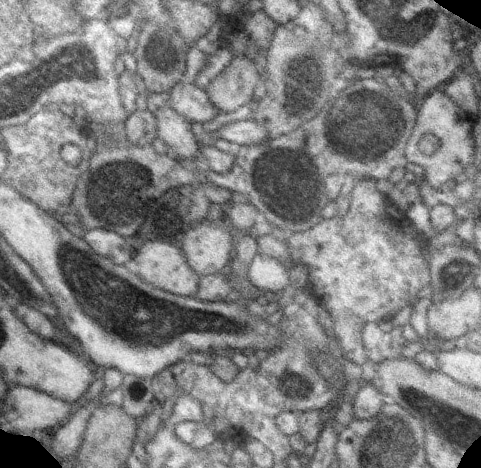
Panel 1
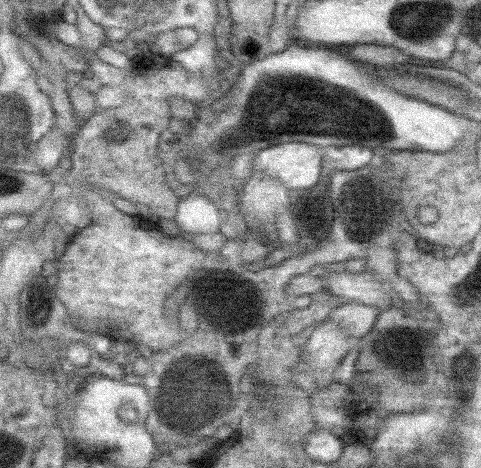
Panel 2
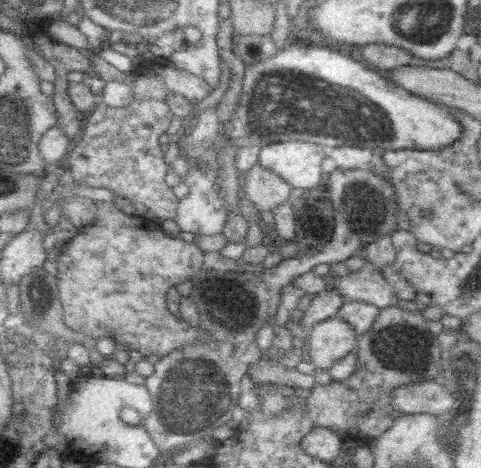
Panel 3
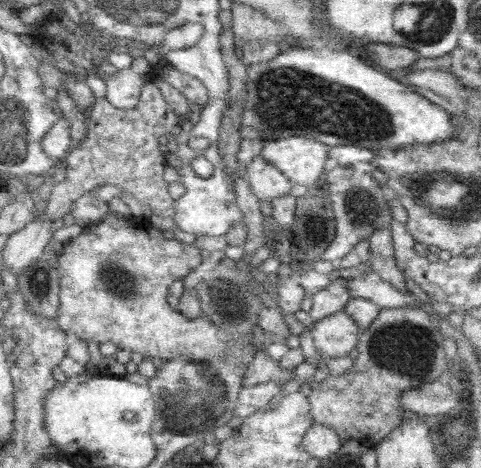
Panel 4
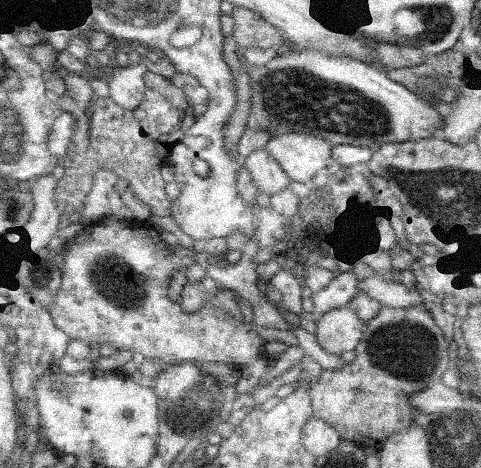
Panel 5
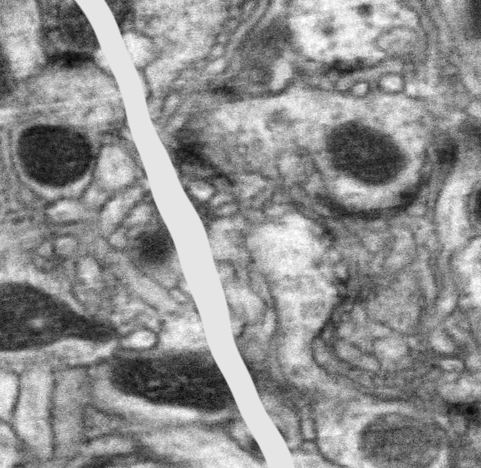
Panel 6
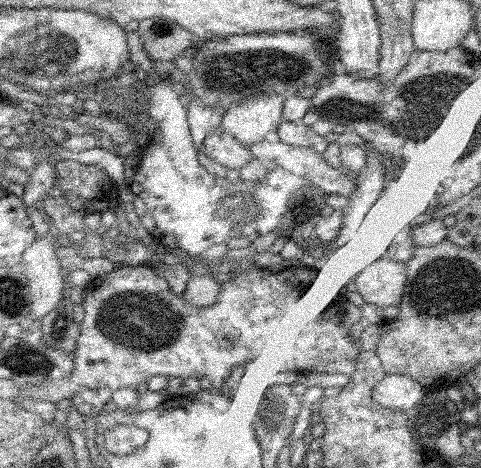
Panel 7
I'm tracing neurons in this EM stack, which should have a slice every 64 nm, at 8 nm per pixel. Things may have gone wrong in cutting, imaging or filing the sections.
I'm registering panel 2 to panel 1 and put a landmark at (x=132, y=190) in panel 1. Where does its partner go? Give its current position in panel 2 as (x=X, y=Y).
(x=356, y=216)

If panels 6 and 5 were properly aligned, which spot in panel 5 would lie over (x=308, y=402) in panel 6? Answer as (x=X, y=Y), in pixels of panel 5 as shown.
(x=221, y=53)

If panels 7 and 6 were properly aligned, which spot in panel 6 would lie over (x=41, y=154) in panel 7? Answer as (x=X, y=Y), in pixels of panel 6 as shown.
(x=424, y=344)

